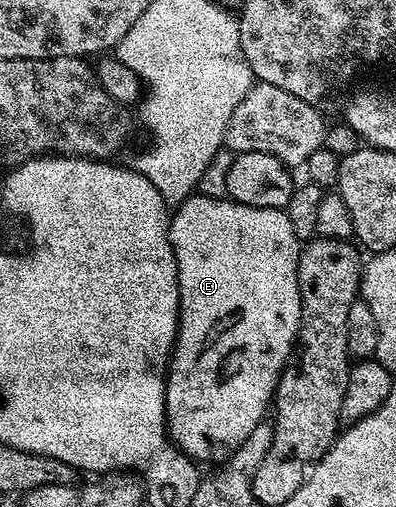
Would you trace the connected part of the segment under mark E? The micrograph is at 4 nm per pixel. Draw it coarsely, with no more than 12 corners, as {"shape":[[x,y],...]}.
{"shape":[[281,209],[173,210],[166,428],[195,462],[267,420],[302,323]]}

